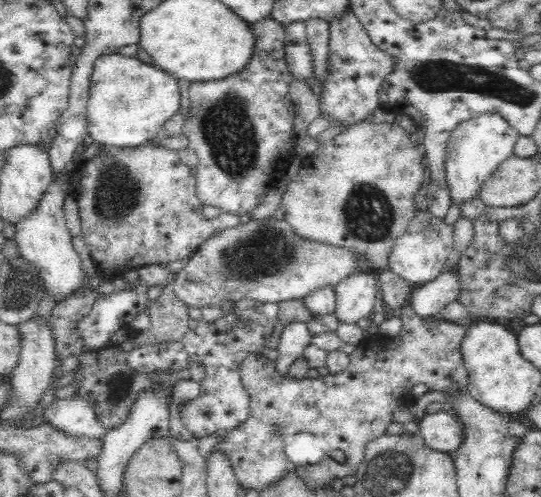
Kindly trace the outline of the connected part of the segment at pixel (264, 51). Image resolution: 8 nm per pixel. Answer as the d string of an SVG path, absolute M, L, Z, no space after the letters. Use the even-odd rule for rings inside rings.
M268 17L264 20L251 23L251 30L253 30L253 35L255 35L255 54L253 54L253 58L251 58L250 63L247 64L247 68L245 68L243 72L233 74L233 76L225 78L225 80L221 80L219 82L191 83L189 86L190 109L184 117L184 125L182 126L182 134L185 134L185 136L189 139L189 147L195 151L198 159L198 165L196 166L196 193L199 200L203 205L219 208L219 210L221 210L220 212L231 212L231 214L237 216L238 220L247 219L251 214L251 210L253 210L253 208L257 208L257 206L265 200L265 194L273 192L279 185L282 184L281 178L284 169L287 167L289 162L297 157L295 151L296 146L293 144L297 142L297 138L300 138L298 134L295 136L294 126L296 108L291 95L289 95L289 86L294 79L289 73L287 59L285 59L285 25Z

